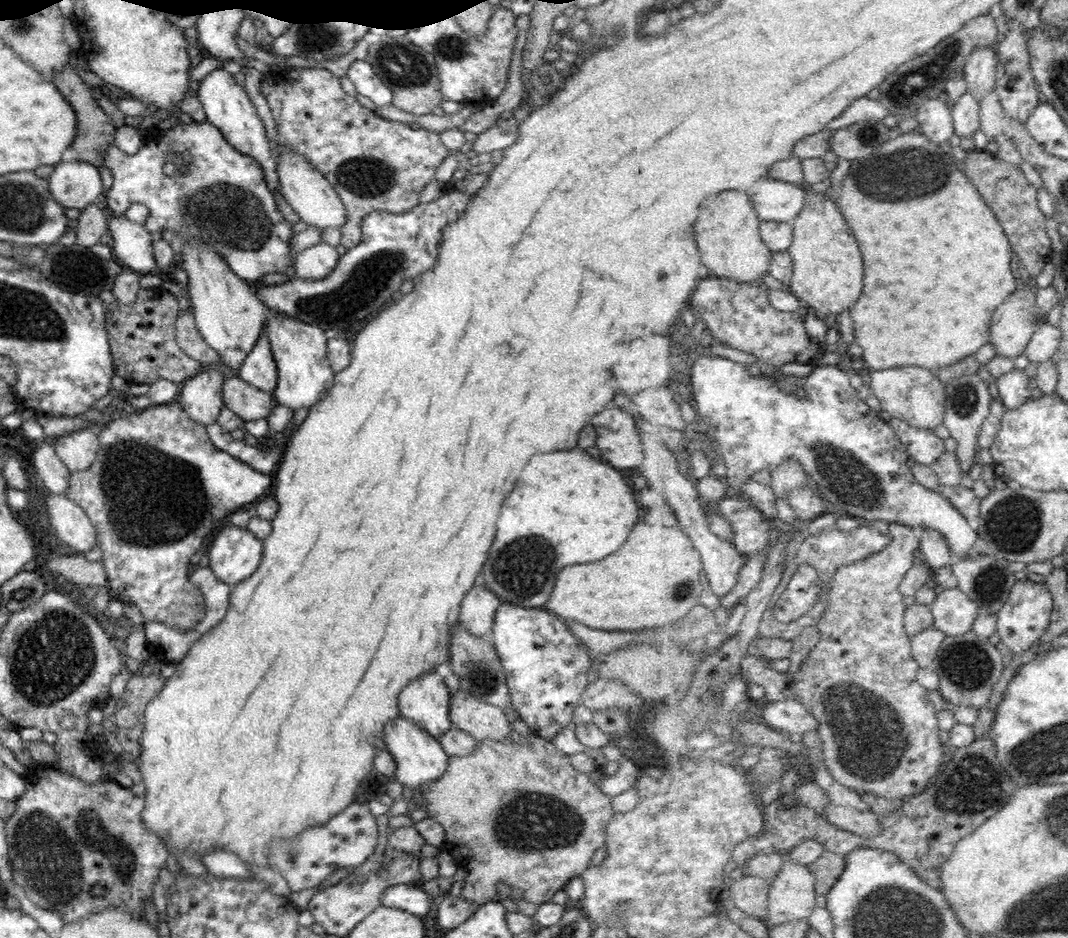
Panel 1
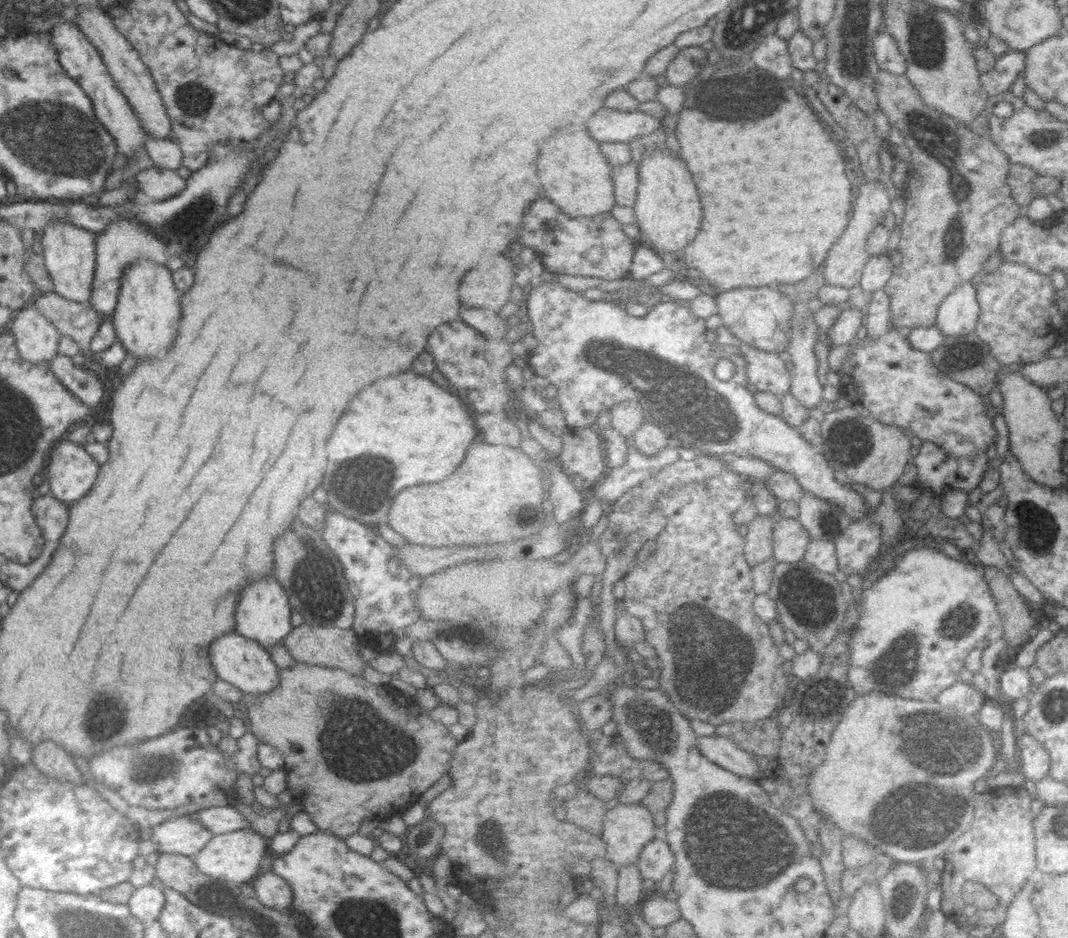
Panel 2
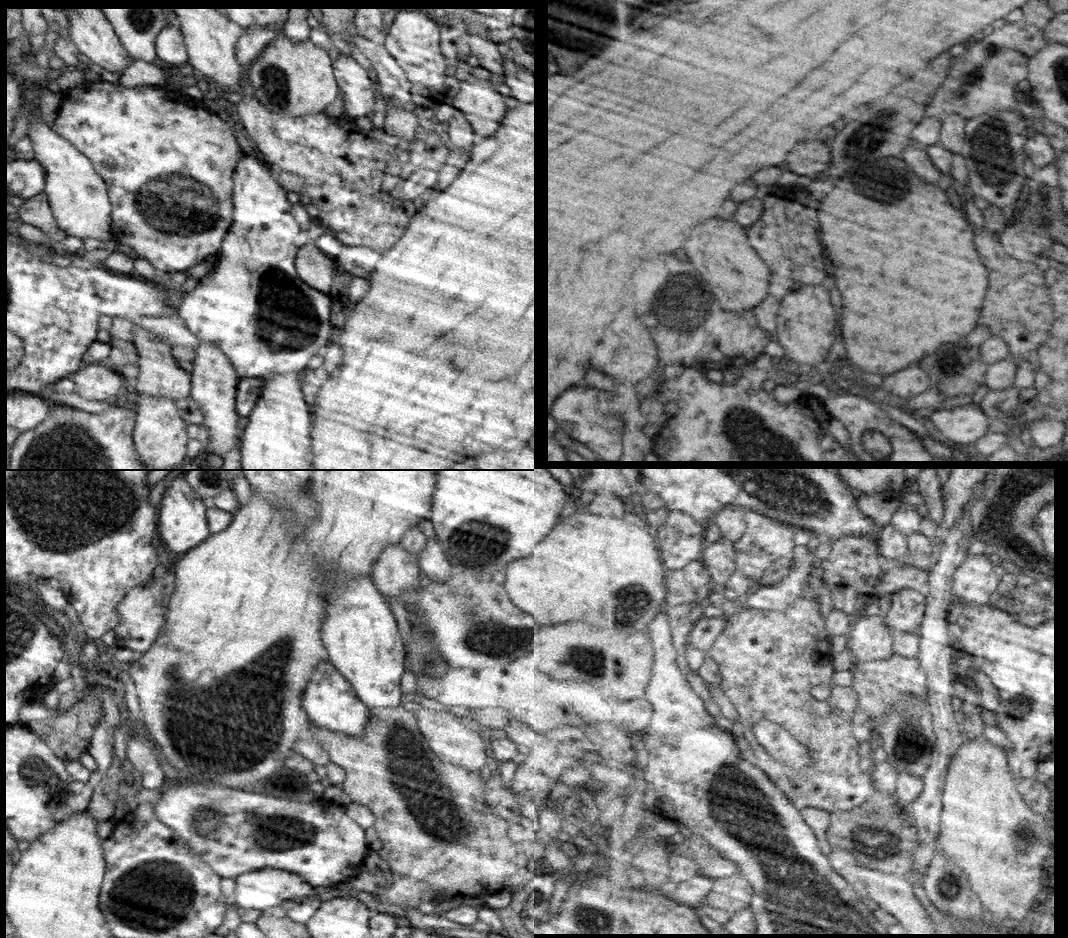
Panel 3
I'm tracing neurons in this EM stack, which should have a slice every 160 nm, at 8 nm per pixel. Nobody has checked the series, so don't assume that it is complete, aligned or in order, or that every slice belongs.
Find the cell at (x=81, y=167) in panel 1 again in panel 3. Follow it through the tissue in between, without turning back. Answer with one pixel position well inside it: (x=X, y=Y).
(x=20, y=179)

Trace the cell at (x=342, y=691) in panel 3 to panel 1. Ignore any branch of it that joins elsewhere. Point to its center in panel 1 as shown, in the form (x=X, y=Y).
(x=419, y=758)

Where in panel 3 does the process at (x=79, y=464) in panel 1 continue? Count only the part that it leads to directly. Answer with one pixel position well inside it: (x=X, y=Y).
(x=20, y=411)

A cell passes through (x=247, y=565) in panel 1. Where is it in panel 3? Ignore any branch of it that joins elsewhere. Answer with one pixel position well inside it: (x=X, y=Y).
(x=182, y=521)

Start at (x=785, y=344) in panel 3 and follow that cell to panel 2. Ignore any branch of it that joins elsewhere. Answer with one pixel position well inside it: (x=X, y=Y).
(x=669, y=208)

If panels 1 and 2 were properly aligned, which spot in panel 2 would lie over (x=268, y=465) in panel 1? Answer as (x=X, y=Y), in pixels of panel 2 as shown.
(x=109, y=390)

